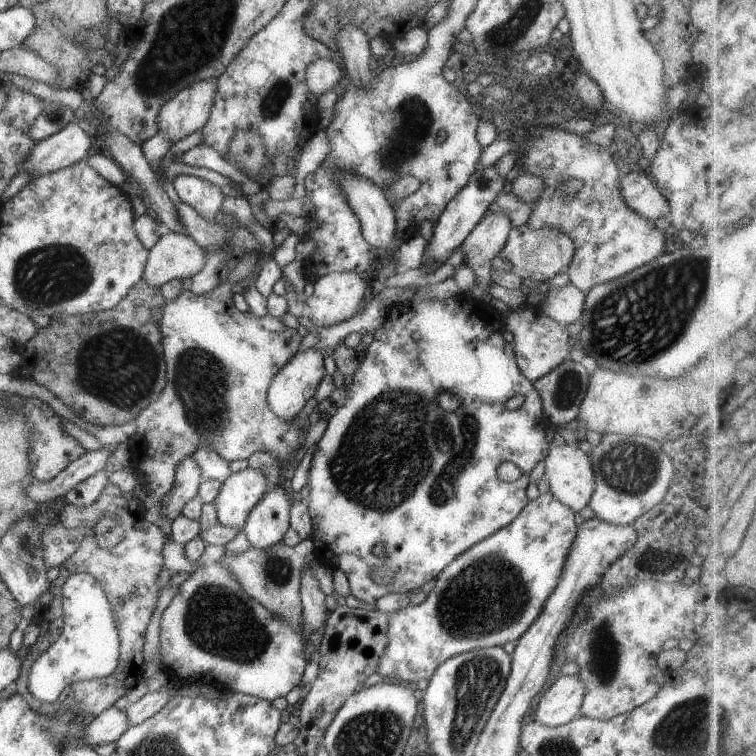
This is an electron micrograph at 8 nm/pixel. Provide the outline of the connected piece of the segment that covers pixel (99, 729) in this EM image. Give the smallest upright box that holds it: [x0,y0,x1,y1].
[83,706,130,747]

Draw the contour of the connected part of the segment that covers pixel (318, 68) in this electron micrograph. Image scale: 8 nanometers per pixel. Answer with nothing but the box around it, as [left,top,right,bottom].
[306,58,346,97]

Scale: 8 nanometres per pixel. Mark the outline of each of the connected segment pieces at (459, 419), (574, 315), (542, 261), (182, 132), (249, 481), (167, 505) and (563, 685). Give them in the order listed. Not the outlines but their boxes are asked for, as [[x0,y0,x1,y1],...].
[[307,297,552,606],[541,283,585,326],[493,225,575,282],[157,79,216,146],[213,467,269,531],[158,456,204,520],[534,674,586,727]]

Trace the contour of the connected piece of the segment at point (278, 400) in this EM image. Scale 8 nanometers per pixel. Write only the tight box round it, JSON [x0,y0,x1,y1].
[267,347,326,419]

